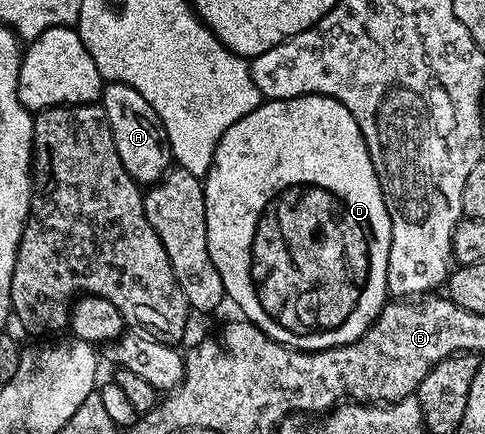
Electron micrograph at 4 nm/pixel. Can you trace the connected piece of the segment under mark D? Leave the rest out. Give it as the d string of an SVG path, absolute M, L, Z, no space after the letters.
M308 94L262 101L261 105L247 112L243 120L235 120L235 124L223 132L209 170L205 173L203 185L207 208L207 248L215 268L219 268L219 276L223 276L223 288L228 301L233 301L245 313L242 314L244 321L255 323L271 340L296 350L326 350L346 346L359 340L359 336L371 328L390 297L387 288L387 256L391 252L391 216L387 212L379 176L363 140L363 132L359 132L355 116L351 116L351 112L347 112L339 100L322 94Z

